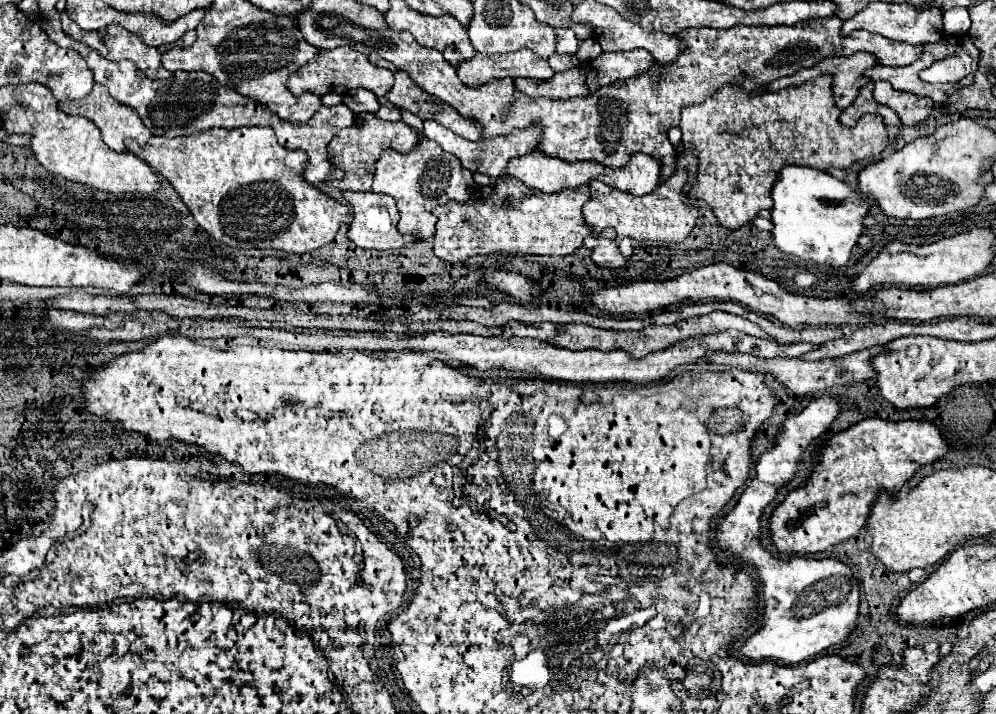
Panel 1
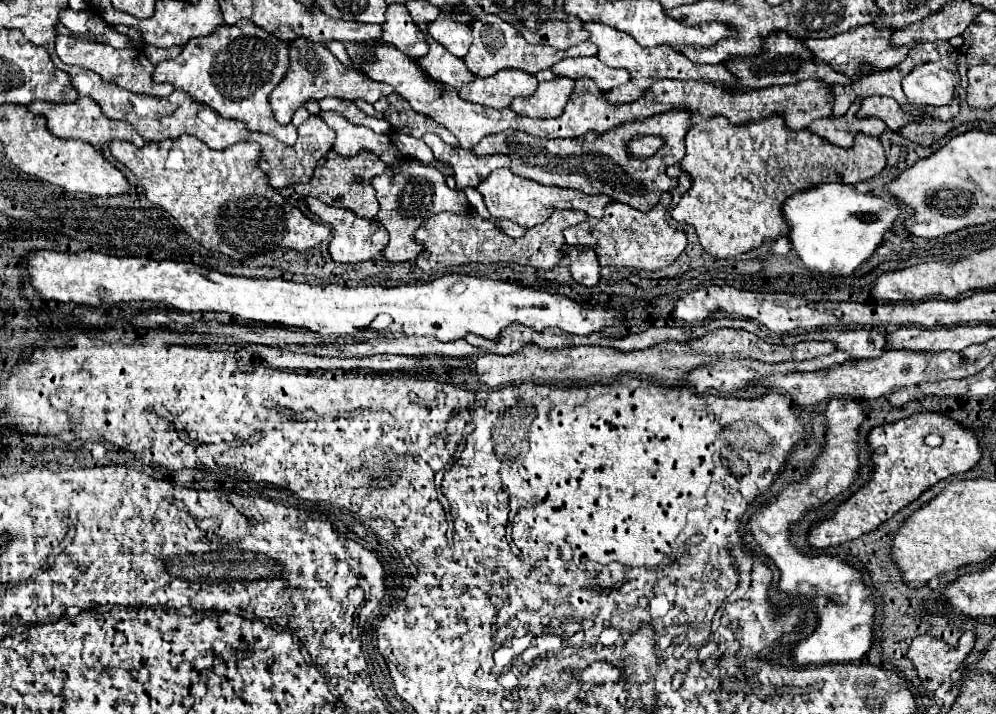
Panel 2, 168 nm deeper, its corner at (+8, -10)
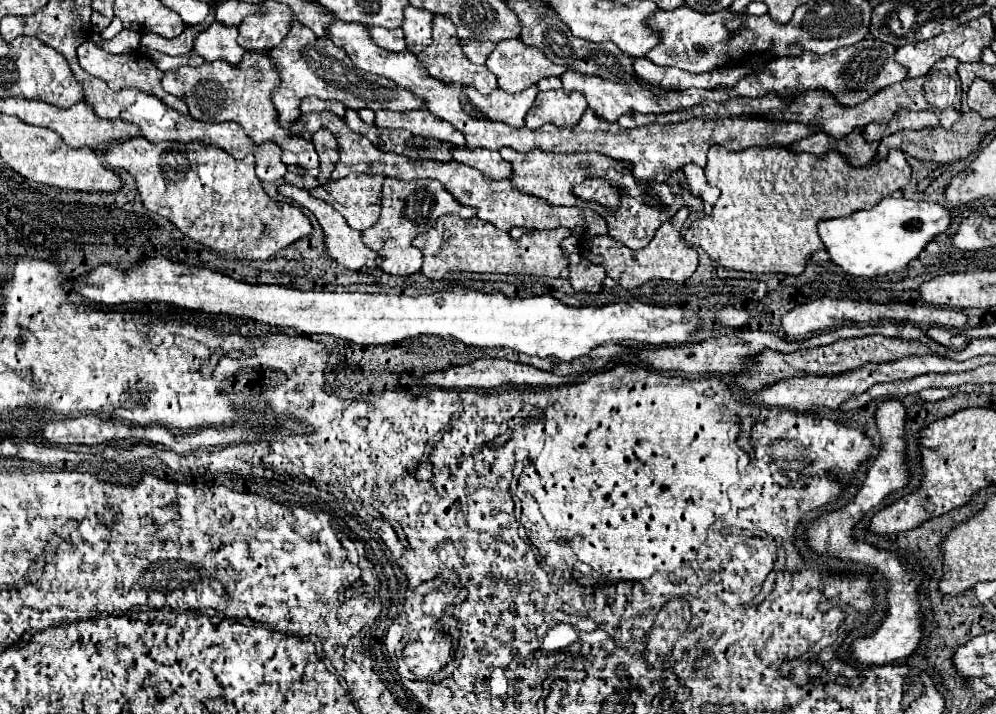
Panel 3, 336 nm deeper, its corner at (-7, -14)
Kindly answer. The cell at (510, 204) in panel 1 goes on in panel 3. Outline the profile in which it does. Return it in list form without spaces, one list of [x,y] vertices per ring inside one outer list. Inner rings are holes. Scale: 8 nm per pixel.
[[[443,215],[431,229],[419,233],[413,243],[423,253],[421,273],[429,279],[441,281],[455,273],[501,273],[501,275],[537,275],[561,277],[567,269],[567,257],[559,247],[561,239],[571,231],[559,227],[551,231],[531,231],[521,239],[511,239],[509,233],[499,231],[481,219],[463,219],[459,215]]]

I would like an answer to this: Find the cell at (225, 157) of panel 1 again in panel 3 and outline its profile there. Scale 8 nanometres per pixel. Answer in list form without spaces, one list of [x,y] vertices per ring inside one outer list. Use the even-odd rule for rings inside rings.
[[[131,137],[121,143],[111,143],[105,149],[105,163],[111,167],[125,169],[137,185],[141,203],[145,209],[159,213],[167,221],[171,221],[183,235],[191,237],[193,241],[231,253],[237,259],[247,261],[265,261],[275,255],[279,249],[295,243],[297,239],[309,235],[313,231],[309,219],[289,203],[271,201],[269,195],[263,191],[259,177],[255,175],[255,161],[249,157],[233,159],[219,147],[203,145],[203,143],[149,143],[143,137]]]

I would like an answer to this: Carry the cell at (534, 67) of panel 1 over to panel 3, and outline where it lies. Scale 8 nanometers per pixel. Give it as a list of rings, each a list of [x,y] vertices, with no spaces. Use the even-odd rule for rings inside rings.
[[[463,85],[461,107],[471,117],[487,117],[491,121],[501,121],[511,125],[513,129],[521,129],[525,125],[525,115],[533,107],[537,97],[537,85],[521,91],[521,93],[505,93],[495,89],[491,95],[483,97],[473,87]]]

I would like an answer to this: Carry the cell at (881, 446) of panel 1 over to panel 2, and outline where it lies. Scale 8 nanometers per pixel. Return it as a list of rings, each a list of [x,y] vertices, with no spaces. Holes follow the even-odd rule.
[[[916,413],[908,419],[874,427],[868,433],[866,441],[872,453],[870,481],[840,505],[840,513],[834,513],[832,517],[818,521],[808,531],[808,545],[812,549],[820,551],[830,545],[840,545],[876,529],[880,523],[890,519],[902,507],[918,499],[924,489],[936,485],[938,481],[950,475],[972,469],[980,459],[976,435],[958,425],[956,421],[936,413]],[[930,433],[938,433],[942,437],[942,445],[938,447],[926,445],[924,439]]]

